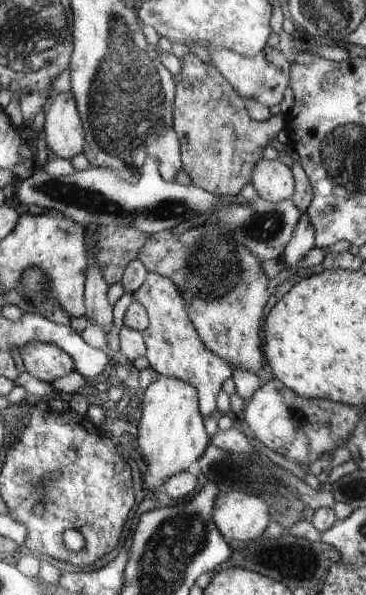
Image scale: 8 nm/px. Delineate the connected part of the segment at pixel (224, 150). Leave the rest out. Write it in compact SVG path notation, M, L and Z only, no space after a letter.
M194 53L181 58L181 72L175 75L177 88L175 98L175 129L181 141L183 169L192 183L215 196L236 196L243 186L251 182L253 168L263 158L271 139L284 128L285 115L271 117L268 121L253 120L245 108L245 99L233 85L213 66L203 62Z

